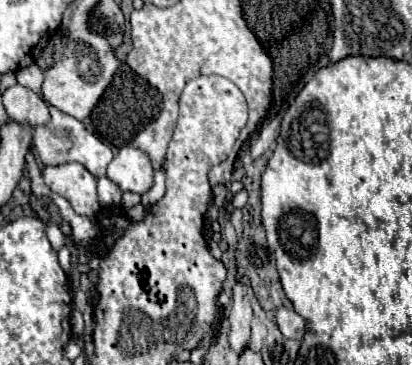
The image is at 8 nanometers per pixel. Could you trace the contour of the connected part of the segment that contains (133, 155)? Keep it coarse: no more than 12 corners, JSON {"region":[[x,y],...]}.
{"region":[[123,145],[107,177],[141,195],[153,185],[153,167],[141,149]]}

